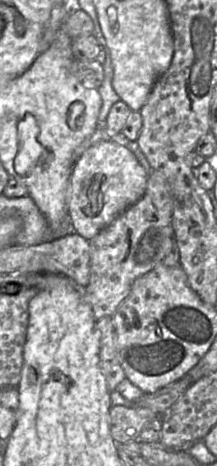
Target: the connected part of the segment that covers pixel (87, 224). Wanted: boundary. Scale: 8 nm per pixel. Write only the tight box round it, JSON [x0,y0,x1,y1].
[67,141,149,241]

